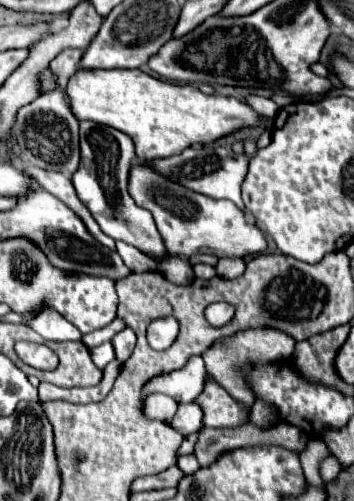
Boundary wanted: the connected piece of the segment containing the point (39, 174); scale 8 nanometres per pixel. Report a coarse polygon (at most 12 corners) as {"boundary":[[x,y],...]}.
{"boundary":[[27,167],[45,191],[61,199],[81,217],[89,233],[116,251],[115,241],[99,229],[89,209],[79,201],[67,175]]}

